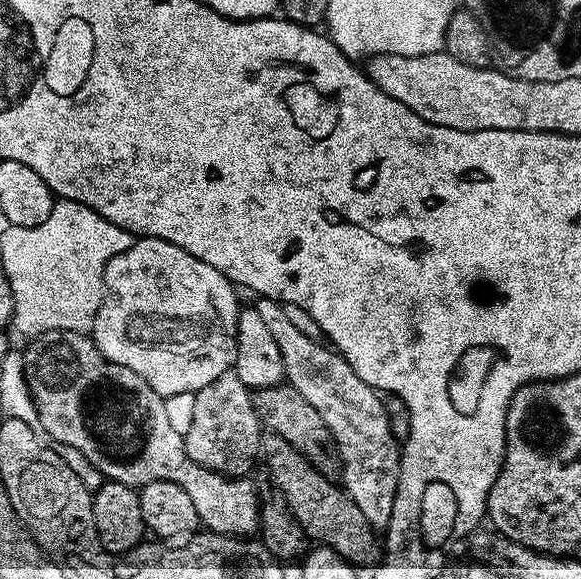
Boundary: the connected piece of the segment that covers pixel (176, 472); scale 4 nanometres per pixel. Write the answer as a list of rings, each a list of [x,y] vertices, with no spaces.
[[[56,330],[38,334],[30,342],[33,343],[23,350],[25,379],[39,412],[41,430],[46,435],[49,433],[54,443],[67,444],[83,452],[93,467],[111,482],[122,482],[134,488],[152,482],[179,484],[179,488],[191,496],[198,523],[206,531],[230,536],[253,536],[258,533],[261,517],[258,487],[253,487],[248,477],[230,478],[228,474],[220,474],[195,464],[195,460],[187,456],[183,435],[175,432],[175,428],[171,428],[171,423],[167,421],[164,398],[157,395],[155,388],[151,388],[143,376],[131,372],[131,368],[123,368],[123,364],[105,361],[103,352],[99,352],[88,333]]]

